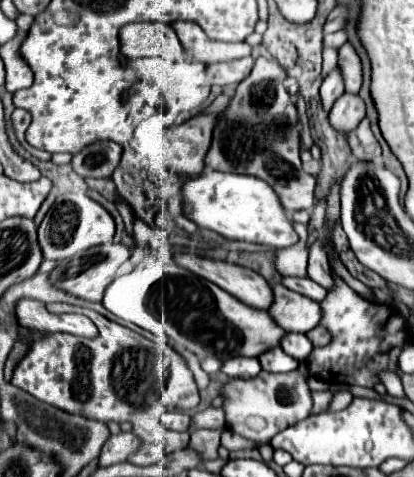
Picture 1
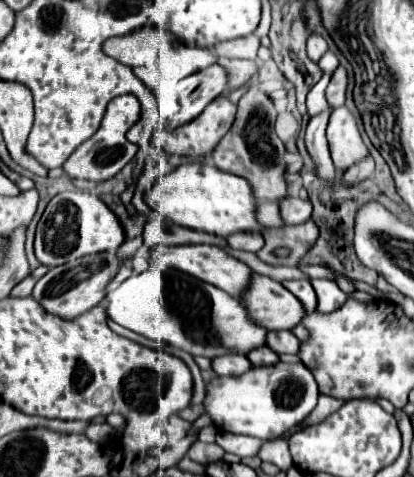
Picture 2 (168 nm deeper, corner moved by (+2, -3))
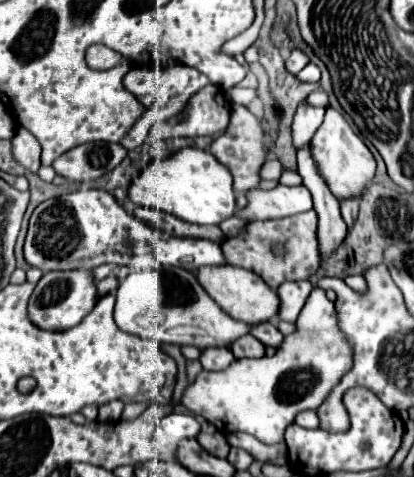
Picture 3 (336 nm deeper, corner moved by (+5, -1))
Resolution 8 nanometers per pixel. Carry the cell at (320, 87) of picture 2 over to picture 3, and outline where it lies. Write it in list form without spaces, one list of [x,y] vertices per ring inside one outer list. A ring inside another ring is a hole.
[[[302,100],[298,104],[296,116],[294,116],[294,124],[292,124],[292,138],[294,138],[294,146],[300,148],[302,144],[308,144],[314,136],[314,132],[318,130],[318,126],[322,124],[324,118],[324,110],[316,108],[312,104],[306,104],[308,100]]]

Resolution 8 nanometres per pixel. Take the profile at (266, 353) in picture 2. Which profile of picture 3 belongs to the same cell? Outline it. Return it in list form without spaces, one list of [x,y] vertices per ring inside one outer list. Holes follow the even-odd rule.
[[[252,334],[238,338],[230,350],[234,352],[236,358],[262,358],[264,356],[264,344],[256,340]]]

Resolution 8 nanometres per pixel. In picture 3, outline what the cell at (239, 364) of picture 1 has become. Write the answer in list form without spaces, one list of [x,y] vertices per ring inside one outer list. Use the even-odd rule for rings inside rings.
[[[208,348],[206,352],[202,352],[200,362],[204,370],[224,370],[234,362],[234,354],[230,352],[230,348]]]

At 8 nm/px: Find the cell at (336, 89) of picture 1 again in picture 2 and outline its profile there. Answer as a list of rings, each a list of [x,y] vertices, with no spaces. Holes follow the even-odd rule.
[[[331,108],[323,114],[313,116],[309,120],[309,126],[307,126],[307,132],[305,132],[307,152],[311,154],[313,162],[317,162],[317,174],[321,174],[321,178],[335,178],[335,166],[331,162],[329,146],[327,146],[327,138],[325,138],[329,114],[331,114]]]

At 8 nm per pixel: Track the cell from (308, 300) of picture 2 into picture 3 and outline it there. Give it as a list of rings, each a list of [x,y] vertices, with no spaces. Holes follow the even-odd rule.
[[[300,280],[300,282],[284,282],[278,288],[278,296],[282,296],[282,312],[280,312],[280,320],[286,322],[296,322],[298,314],[302,312],[306,298],[310,294],[314,286],[308,280]]]

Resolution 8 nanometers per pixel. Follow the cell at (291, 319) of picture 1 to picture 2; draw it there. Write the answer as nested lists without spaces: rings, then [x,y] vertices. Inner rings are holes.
[[[253,272],[243,304],[247,314],[267,330],[291,330],[305,316],[301,302],[283,284],[257,272]]]

